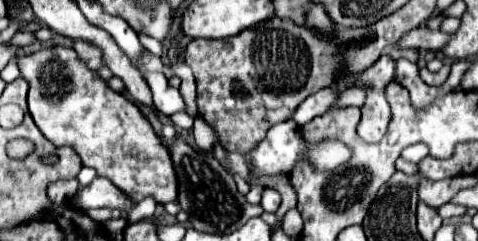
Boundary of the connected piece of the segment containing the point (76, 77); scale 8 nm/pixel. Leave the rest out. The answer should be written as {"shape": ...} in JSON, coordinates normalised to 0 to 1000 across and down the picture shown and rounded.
{"shape":[[[98,195],[69,228],[52,228],[36,245],[44,320],[61,344],[61,469],[69,469],[69,502],[86,535],[86,552],[111,585],[119,610],[149,602],[178,693],[195,693],[203,734],[224,734],[274,826],[295,834],[316,809],[328,842],[366,834],[366,718],[358,693],[358,651],[341,610],[337,577],[324,560],[312,502],[299,485],[291,444],[274,427],[262,394],[224,361],[224,344],[186,295],[161,237],[161,220],[144,195]]]}

